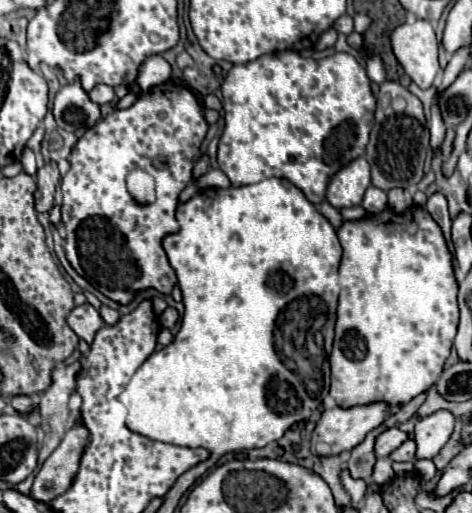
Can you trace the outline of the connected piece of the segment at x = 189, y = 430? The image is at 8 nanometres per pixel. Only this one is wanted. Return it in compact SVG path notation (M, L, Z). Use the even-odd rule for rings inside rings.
M268 177L260 183L246 185L246 187L202 189L190 201L178 205L176 219L178 219L178 229L176 233L166 235L166 239L162 241L162 247L168 255L172 269L176 271L178 285L182 289L184 317L182 317L182 325L174 341L168 347L154 351L138 367L132 381L128 383L122 395L130 411L126 427L154 441L172 443L180 447L204 447L210 451L212 465L216 465L216 461L230 451L266 447L268 443L278 441L294 423L308 419L328 395L328 389L330 389L328 357L330 357L332 341L334 341L334 323L336 323L336 305L338 305L338 281L336 279L338 279L342 247L338 243L338 235L334 227L330 225L330 221L322 213L318 213L316 207L302 195L302 191L298 191L288 179L278 179L278 177ZM290 303L294 303L294 311L284 311Z

